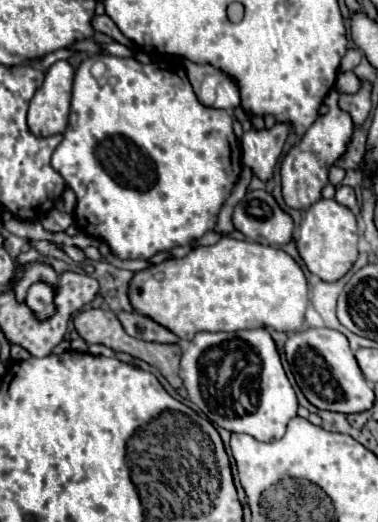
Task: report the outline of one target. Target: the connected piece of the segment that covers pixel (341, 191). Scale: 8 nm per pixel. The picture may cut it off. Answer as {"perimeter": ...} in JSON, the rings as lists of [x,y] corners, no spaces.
{"perimeter":[[[338,185],[338,187],[336,187],[334,199],[336,199],[340,205],[348,207],[348,209],[356,209],[356,205],[358,205],[358,201],[356,201],[356,191],[354,191],[352,187],[346,187],[346,185]]]}

